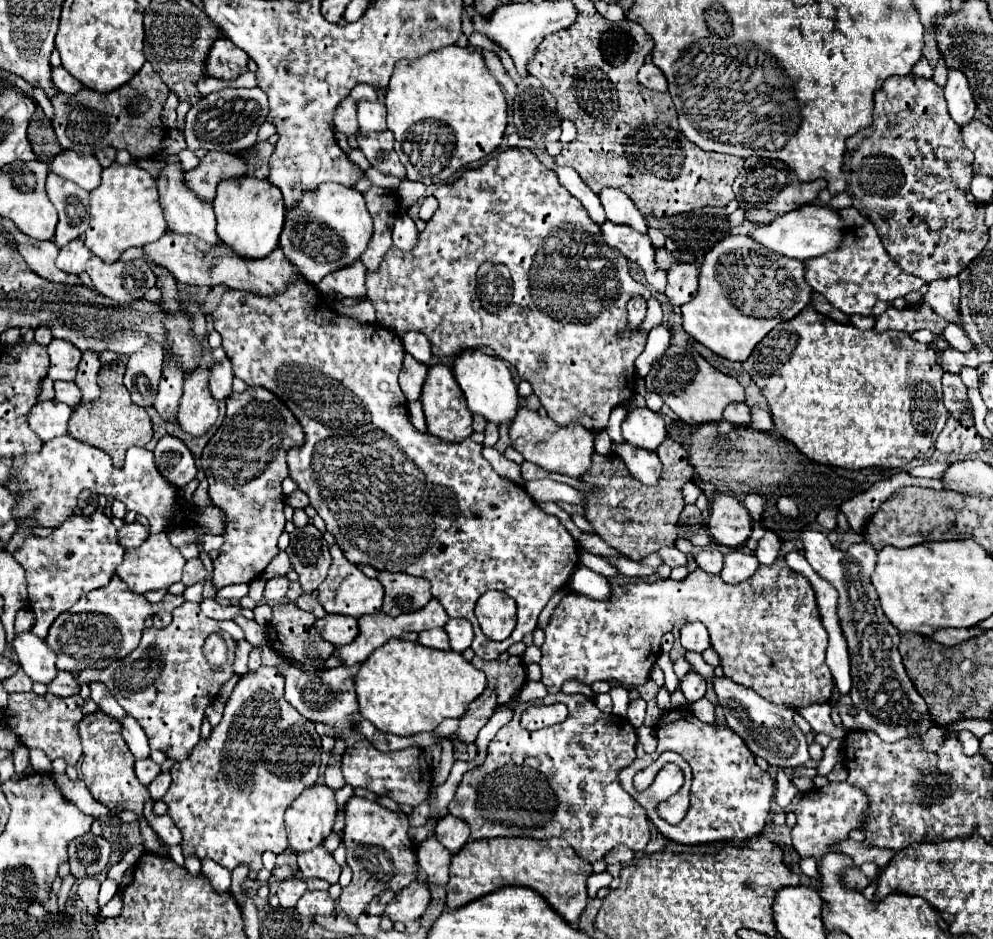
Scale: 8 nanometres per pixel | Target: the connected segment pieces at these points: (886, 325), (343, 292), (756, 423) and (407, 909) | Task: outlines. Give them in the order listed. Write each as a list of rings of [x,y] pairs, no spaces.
[[[926,304],[920,306],[906,306],[904,310],[896,310],[892,306],[888,306],[886,312],[882,312],[876,318],[876,326],[874,330],[884,332],[884,330],[902,330],[902,332],[914,332],[920,328],[928,328],[934,334],[942,334],[944,326],[948,322],[938,318],[936,314],[932,314],[930,308],[926,308]]]
[[[356,262],[348,268],[342,268],[338,272],[332,272],[328,276],[324,276],[316,288],[318,290],[332,290],[344,298],[356,298],[356,300],[368,300],[366,296],[366,268],[362,262]]]
[[[752,408],[752,424],[750,426],[758,428],[760,432],[770,432],[774,428],[770,412],[762,410],[762,408]]]
[[[412,882],[402,892],[398,892],[394,896],[394,900],[390,900],[386,904],[384,916],[388,916],[392,922],[418,920],[424,914],[428,902],[430,902],[430,890],[428,890],[428,886]]]

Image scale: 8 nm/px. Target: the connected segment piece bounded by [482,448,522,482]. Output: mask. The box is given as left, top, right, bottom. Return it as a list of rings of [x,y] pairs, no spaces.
[[[484,448],[484,458],[492,464],[492,468],[504,476],[504,478],[510,478],[514,482],[520,482],[522,480],[522,472],[520,472],[520,464],[516,462],[510,462],[504,454],[500,454],[496,448]]]

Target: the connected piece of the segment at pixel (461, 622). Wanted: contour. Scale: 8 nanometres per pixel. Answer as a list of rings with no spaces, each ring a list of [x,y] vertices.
[[[450,618],[444,630],[450,636],[450,646],[454,652],[464,652],[472,644],[472,624],[464,618]]]

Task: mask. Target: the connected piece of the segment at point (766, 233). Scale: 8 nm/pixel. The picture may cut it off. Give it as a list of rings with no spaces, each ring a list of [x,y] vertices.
[[[802,206],[794,212],[786,212],[786,214],[778,216],[770,224],[754,228],[750,238],[756,240],[758,244],[762,244],[764,248],[770,248],[772,252],[778,252],[778,254],[784,254],[784,256],[796,258],[796,260],[808,260],[808,258],[822,256],[822,254],[838,248],[838,244],[842,240],[840,226],[842,226],[842,222],[840,222],[840,216],[836,210],[832,210],[828,206]]]

